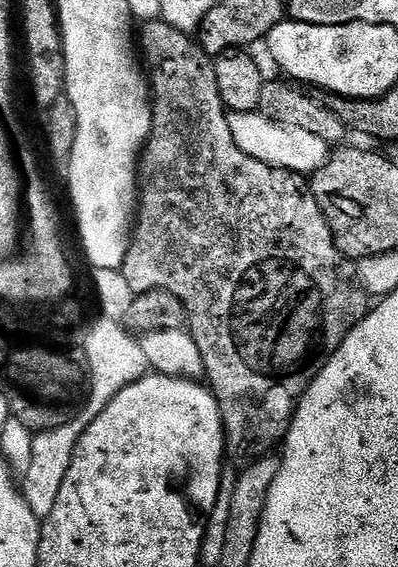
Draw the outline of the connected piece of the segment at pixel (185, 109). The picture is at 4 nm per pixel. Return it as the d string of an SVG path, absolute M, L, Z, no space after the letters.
M162 18L144 23L142 28L141 56L149 73L149 91L153 97L151 137L142 149L137 165L137 219L133 224L133 235L127 245L127 257L121 271L132 293L168 292L185 306L189 317L189 331L195 337L203 355L206 377L211 378L209 387L223 412L223 435L227 438L226 455L230 463L232 460L236 464L236 469L246 470L259 460L270 457L271 447L274 444L275 447L282 445L287 439L291 420L299 408L300 400L307 395L309 386L325 367L328 358L343 345L348 332L367 315L369 295L360 283L356 265L335 244L335 235L327 224L327 215L315 200L308 177L298 172L290 172L287 168L274 168L245 154L245 150L241 150L241 146L237 146L233 138L228 113L218 103L199 104L199 72L210 73L213 68L212 57L208 56L202 44L192 39L188 33L169 26Z

